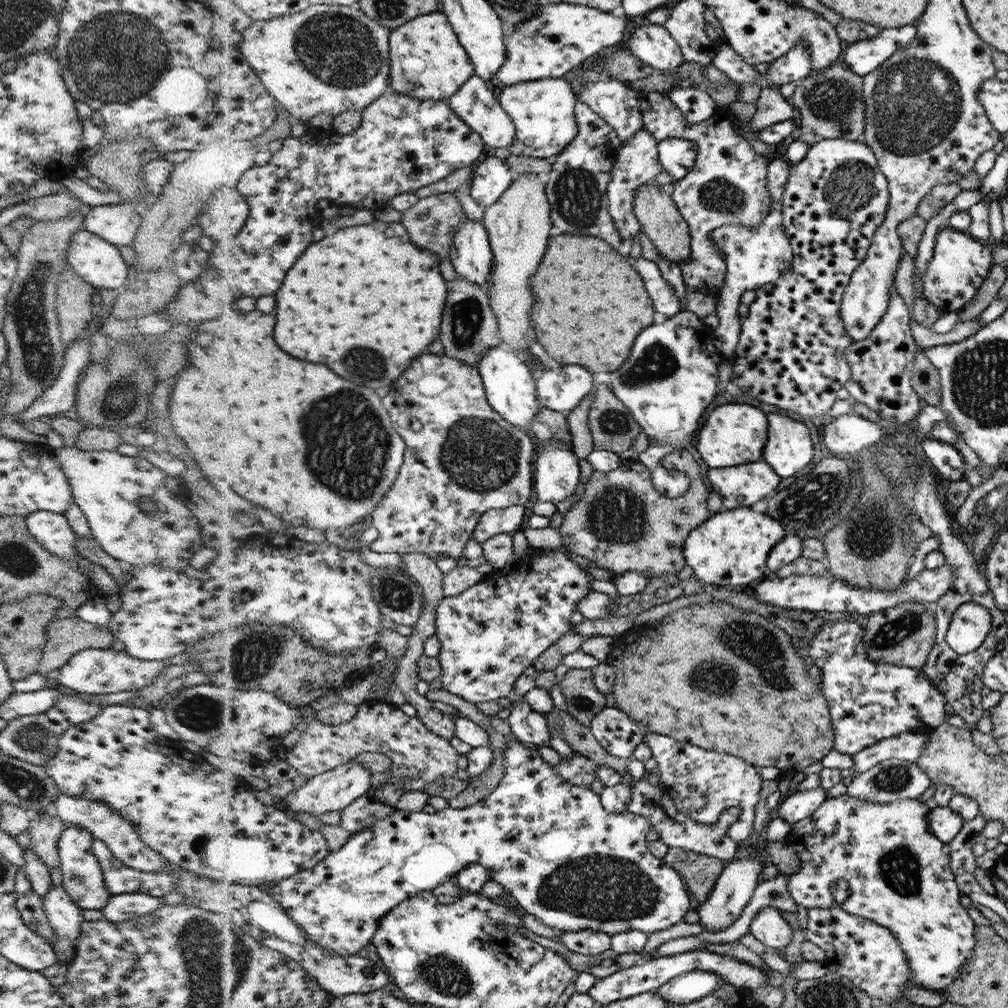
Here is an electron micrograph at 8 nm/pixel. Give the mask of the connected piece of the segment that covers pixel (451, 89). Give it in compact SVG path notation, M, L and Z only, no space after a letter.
M442 10L420 16L395 29L391 36L391 52L391 92L418 97L419 100L448 101L462 90L476 71L467 48Z

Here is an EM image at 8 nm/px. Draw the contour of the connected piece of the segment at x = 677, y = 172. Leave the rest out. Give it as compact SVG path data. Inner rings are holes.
M669 138L657 141L657 147L660 149L663 169L674 178L674 181L682 180L686 174L692 172L698 148L691 141Z

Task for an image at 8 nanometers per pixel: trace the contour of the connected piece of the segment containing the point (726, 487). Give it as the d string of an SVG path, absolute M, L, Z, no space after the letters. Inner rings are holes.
M766 462L742 464L734 468L710 468L708 480L722 500L722 510L750 507L776 490L782 480Z

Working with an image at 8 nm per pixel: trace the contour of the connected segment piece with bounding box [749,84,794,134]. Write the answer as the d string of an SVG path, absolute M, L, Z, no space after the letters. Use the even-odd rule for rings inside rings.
M770 84L770 86L762 88L755 108L756 113L749 121L754 134L758 134L760 130L764 130L772 124L790 120L794 116L794 108L788 100L783 98L778 84Z

